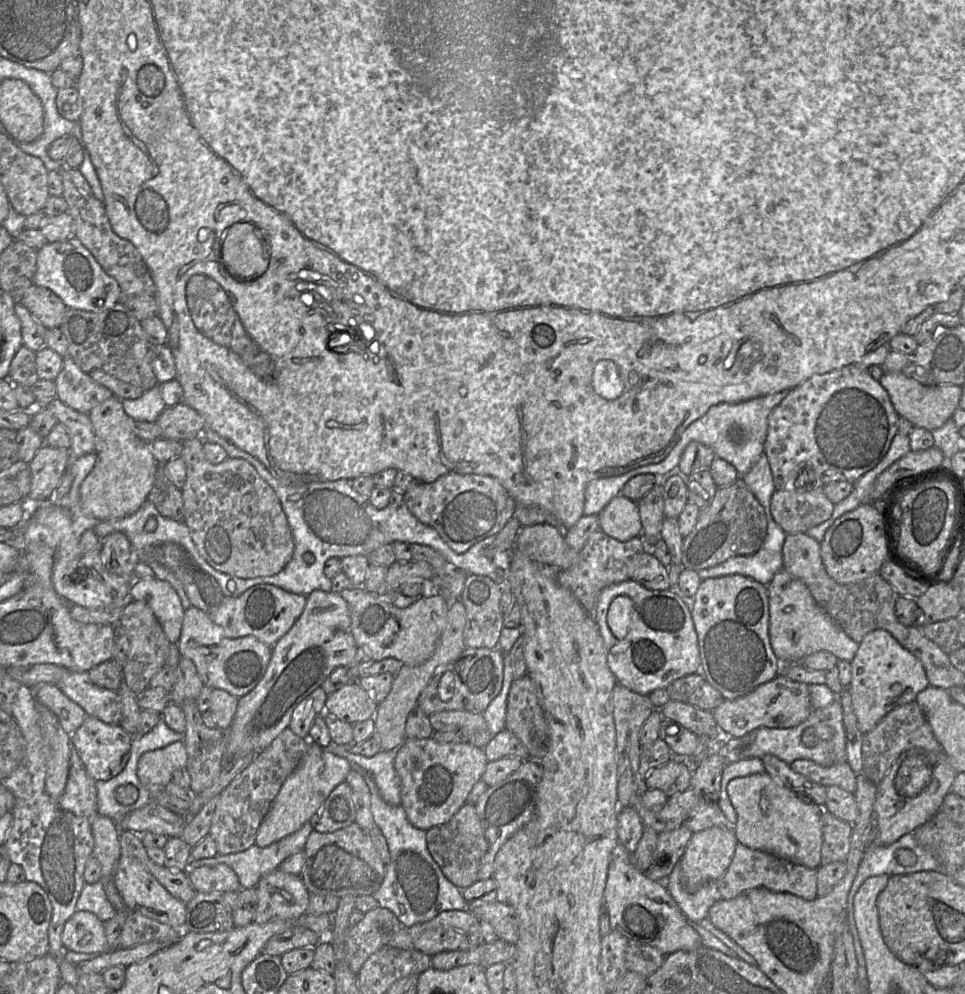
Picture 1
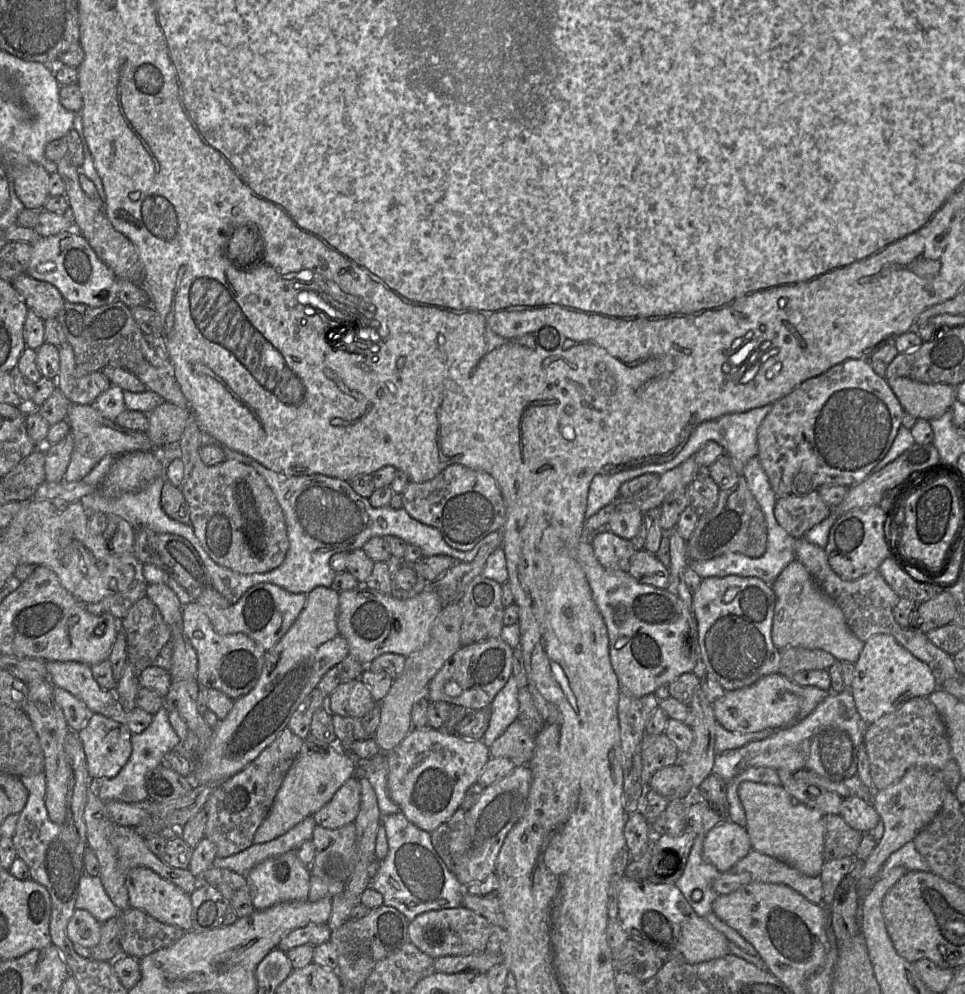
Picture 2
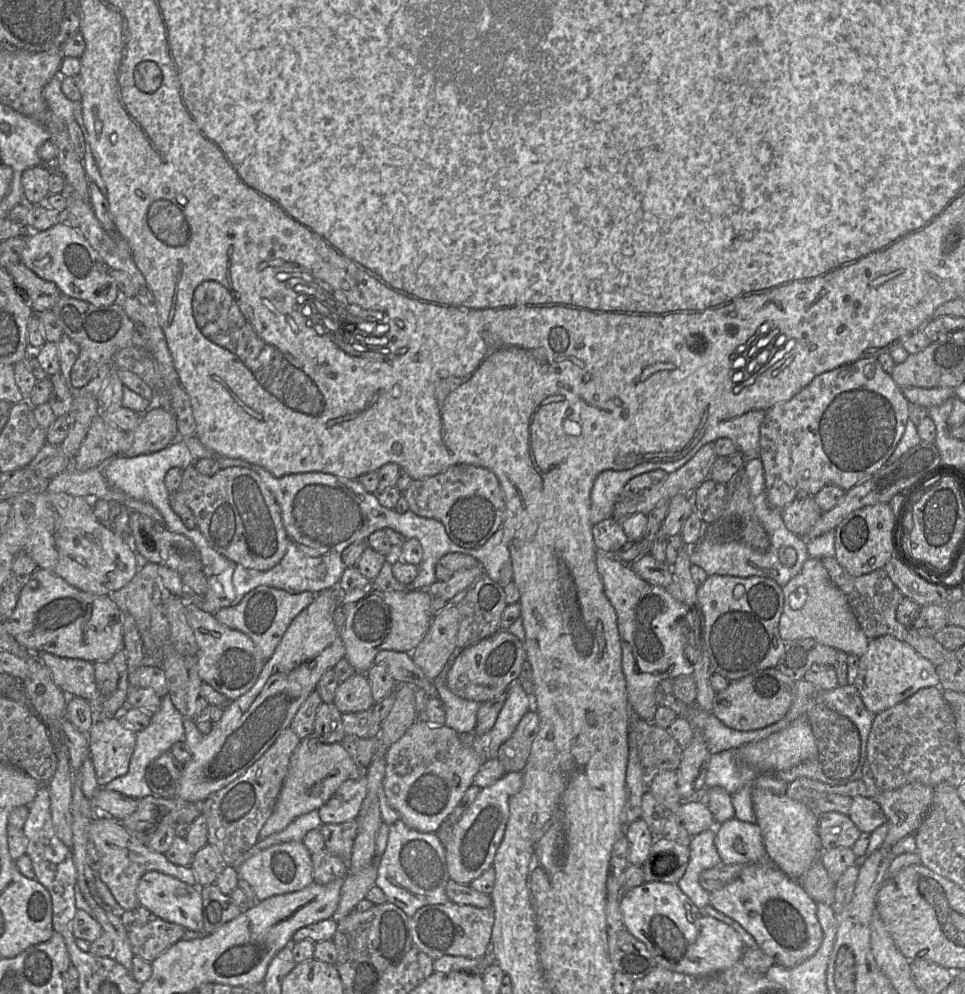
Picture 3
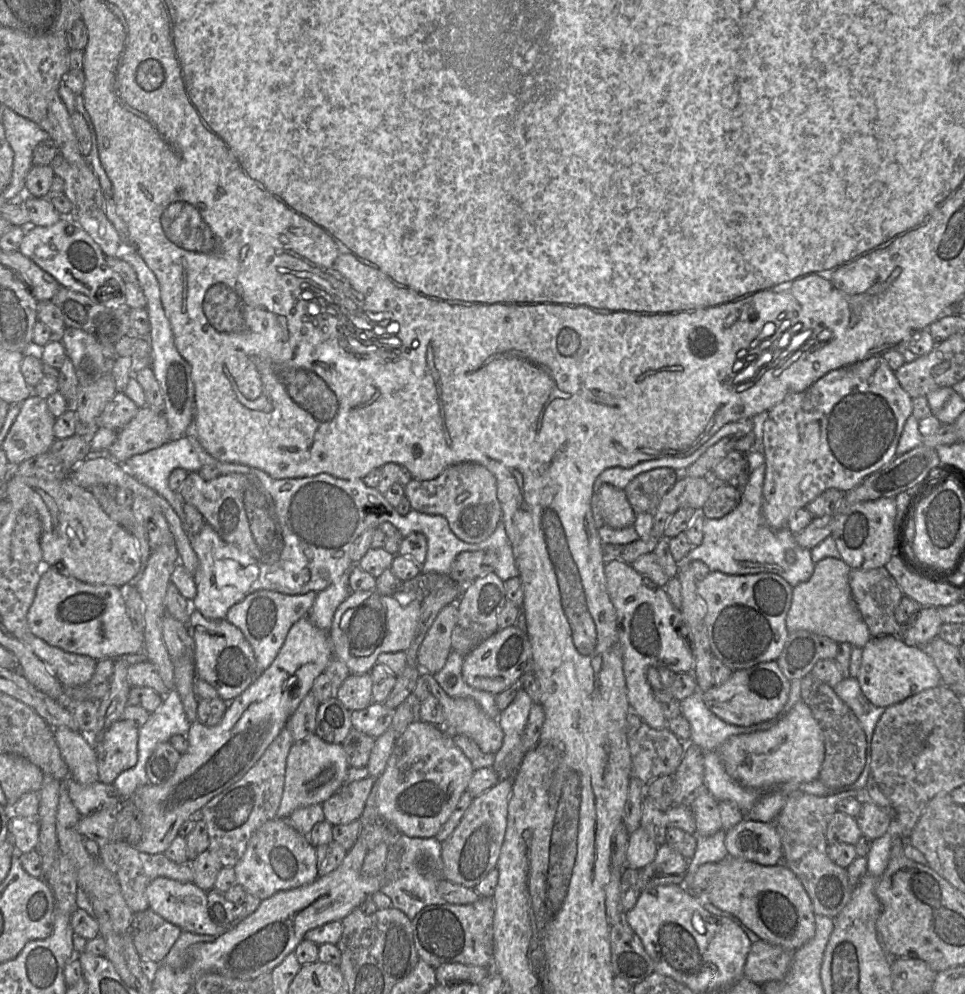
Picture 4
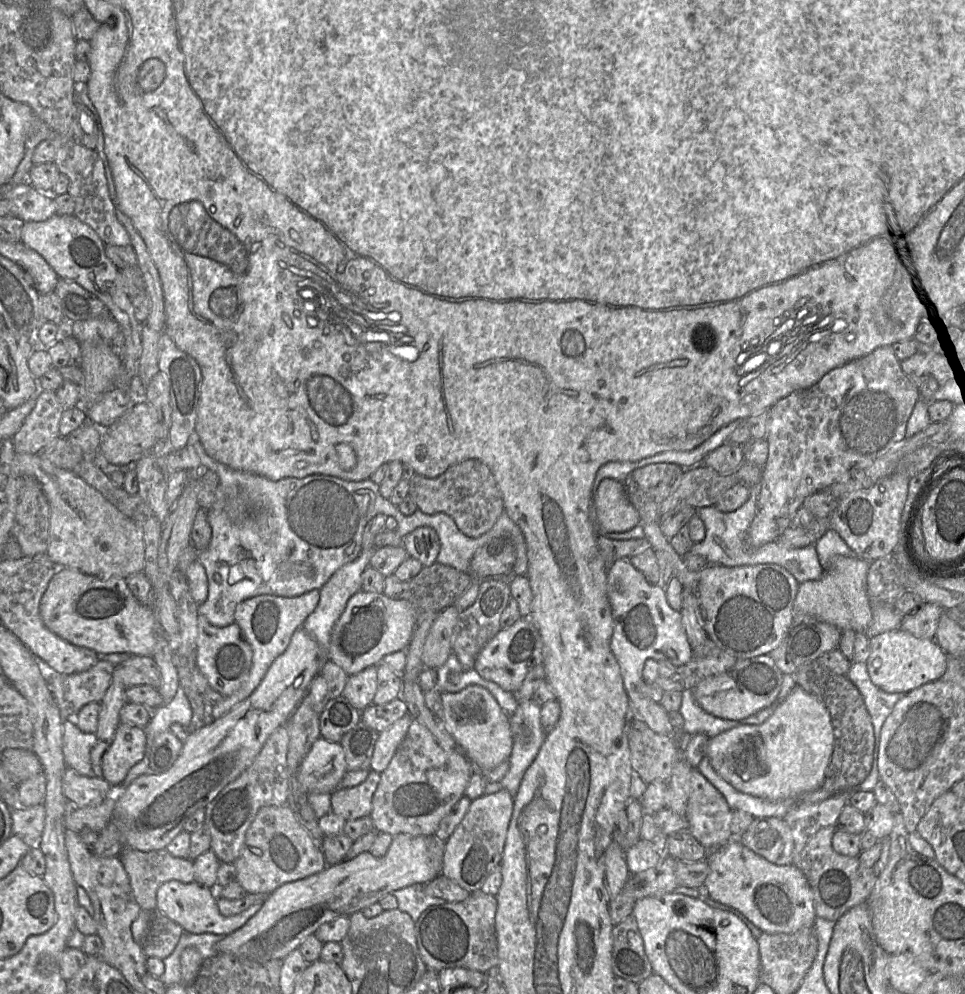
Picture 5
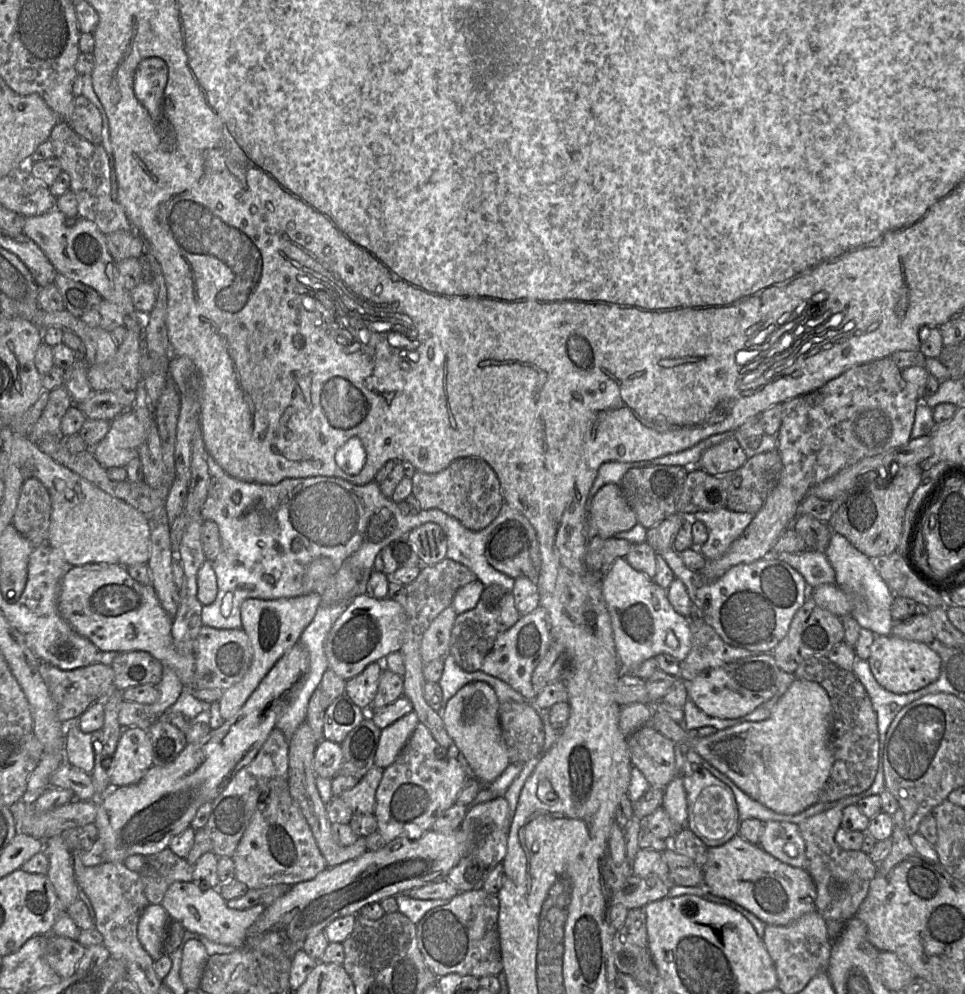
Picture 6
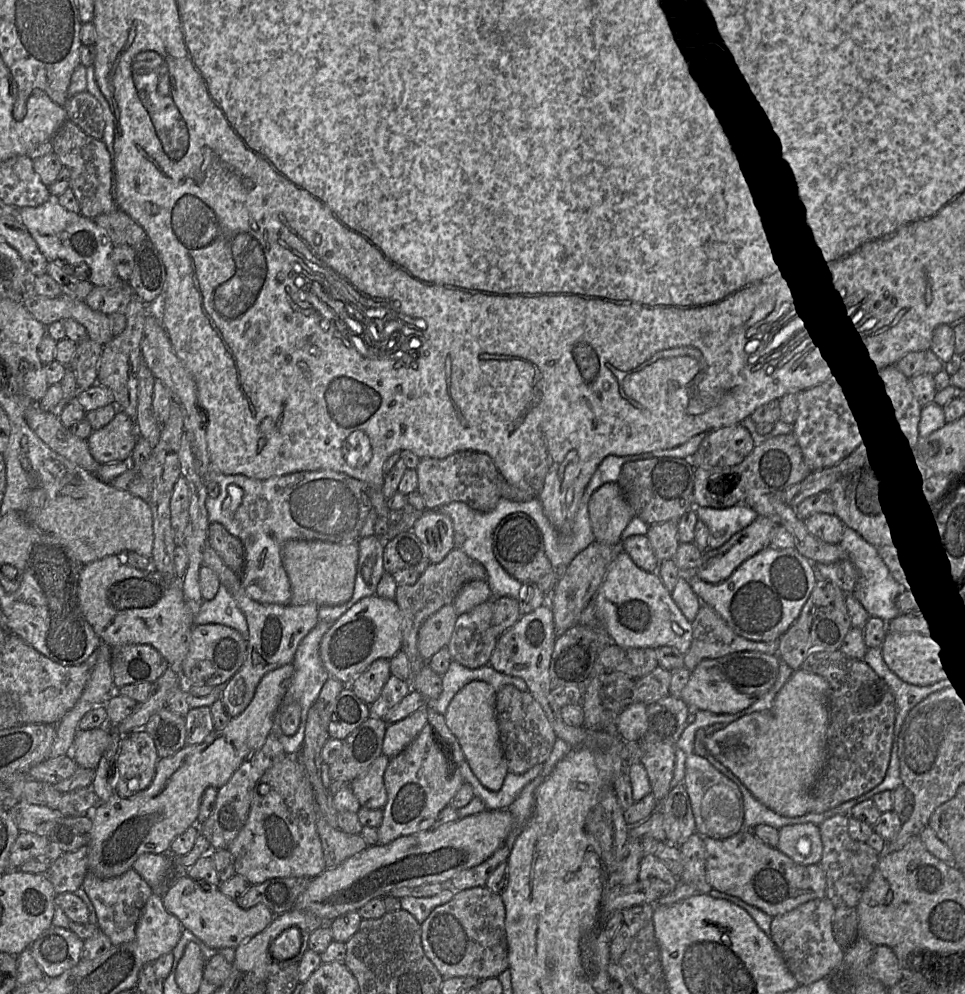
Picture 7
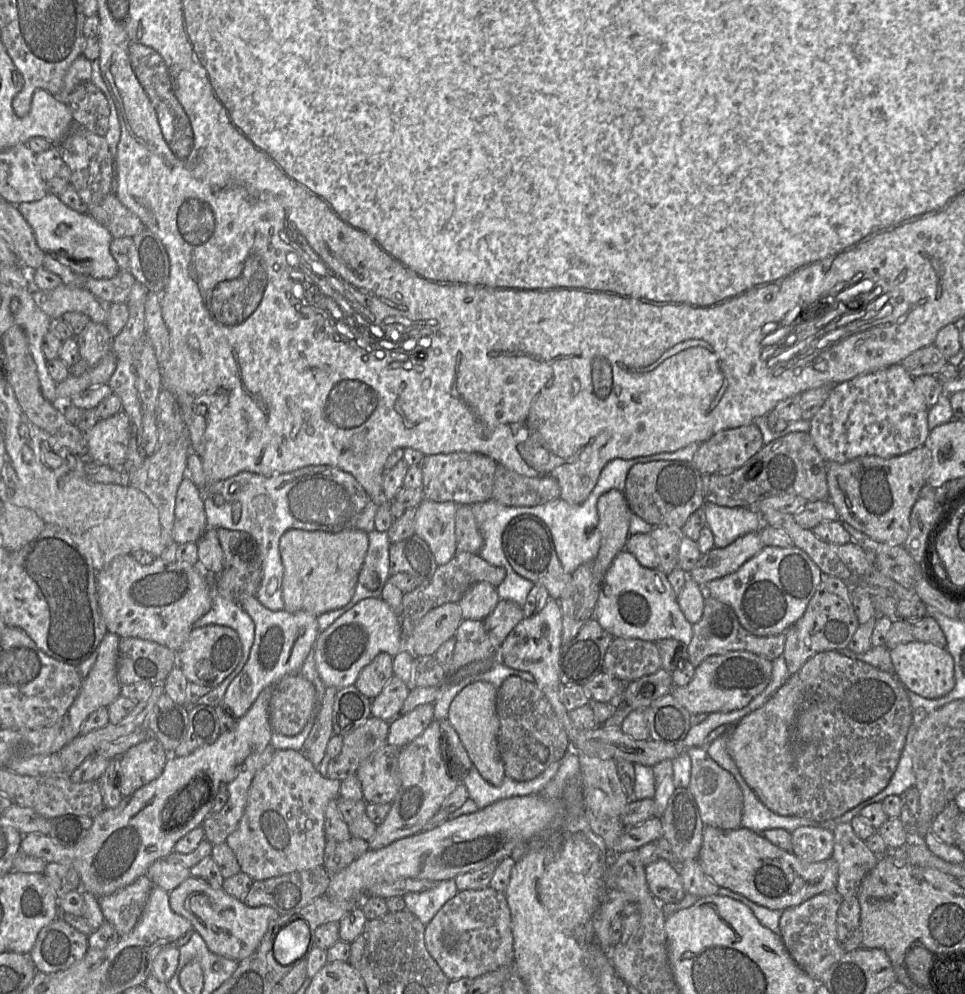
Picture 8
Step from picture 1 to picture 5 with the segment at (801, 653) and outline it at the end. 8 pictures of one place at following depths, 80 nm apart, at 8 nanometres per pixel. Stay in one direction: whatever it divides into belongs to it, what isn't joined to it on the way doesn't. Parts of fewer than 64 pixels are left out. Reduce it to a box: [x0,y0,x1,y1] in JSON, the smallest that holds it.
[793,557,872,632]

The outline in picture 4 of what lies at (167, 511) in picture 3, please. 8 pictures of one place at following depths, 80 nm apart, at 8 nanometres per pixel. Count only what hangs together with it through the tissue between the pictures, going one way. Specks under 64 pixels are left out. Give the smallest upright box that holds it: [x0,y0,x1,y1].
[122,436,202,528]

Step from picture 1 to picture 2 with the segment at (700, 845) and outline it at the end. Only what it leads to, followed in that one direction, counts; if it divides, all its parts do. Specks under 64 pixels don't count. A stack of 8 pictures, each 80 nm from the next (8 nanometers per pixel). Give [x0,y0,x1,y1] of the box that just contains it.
[702,819,752,873]

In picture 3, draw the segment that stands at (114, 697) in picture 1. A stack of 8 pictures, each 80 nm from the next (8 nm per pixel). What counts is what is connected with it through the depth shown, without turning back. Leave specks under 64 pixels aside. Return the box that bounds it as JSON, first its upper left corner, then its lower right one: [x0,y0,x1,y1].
[37,652,103,709]

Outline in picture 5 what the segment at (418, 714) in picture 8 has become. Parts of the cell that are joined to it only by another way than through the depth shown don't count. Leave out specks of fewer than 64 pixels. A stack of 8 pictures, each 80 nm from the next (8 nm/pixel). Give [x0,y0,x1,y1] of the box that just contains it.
[370,713,412,773]

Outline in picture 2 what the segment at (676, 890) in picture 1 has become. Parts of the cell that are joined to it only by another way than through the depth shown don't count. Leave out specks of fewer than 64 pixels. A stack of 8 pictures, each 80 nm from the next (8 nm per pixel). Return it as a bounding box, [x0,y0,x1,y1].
[674,835,721,918]

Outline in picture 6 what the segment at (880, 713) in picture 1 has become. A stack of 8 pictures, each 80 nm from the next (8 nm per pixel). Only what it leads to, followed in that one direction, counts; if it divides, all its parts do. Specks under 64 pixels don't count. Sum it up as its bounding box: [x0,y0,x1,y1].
[867,635,941,694]

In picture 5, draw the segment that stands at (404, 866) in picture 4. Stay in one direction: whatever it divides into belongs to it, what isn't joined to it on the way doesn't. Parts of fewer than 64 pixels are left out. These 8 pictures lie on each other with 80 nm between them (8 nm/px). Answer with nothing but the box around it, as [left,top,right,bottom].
[392,884,447,922]

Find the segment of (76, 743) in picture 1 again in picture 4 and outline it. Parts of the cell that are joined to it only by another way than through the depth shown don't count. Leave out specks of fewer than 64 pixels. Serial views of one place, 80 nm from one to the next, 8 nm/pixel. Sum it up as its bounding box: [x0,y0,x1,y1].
[97,719,138,784]

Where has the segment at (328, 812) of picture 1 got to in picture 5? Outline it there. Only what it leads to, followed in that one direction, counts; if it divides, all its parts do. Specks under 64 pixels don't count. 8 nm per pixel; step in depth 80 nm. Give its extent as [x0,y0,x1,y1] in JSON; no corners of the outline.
[331,770,381,821]

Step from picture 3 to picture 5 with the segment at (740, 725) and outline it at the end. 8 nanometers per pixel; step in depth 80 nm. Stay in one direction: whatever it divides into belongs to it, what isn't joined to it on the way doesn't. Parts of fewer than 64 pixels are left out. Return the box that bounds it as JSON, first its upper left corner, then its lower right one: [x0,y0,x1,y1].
[693,655,783,721]

